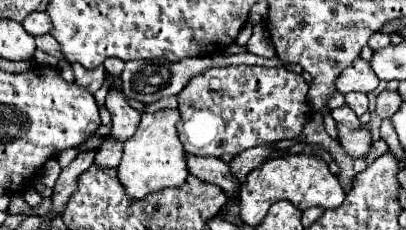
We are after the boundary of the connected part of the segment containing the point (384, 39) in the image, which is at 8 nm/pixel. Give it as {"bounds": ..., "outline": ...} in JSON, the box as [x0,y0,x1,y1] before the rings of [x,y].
{"bounds":[368,33,390,51],"outline":[[[374,33],[374,35],[370,37],[370,41],[368,41],[368,47],[370,47],[372,51],[382,49],[382,47],[388,47],[388,45],[390,45],[390,35],[388,35],[388,33]]]}

